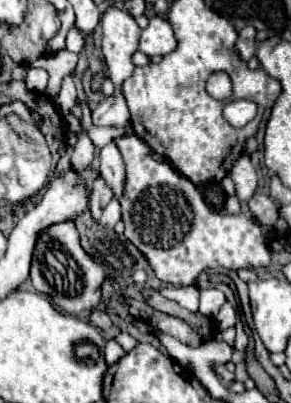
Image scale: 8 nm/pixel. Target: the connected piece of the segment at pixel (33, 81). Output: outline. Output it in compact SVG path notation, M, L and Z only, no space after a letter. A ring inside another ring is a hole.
M27 67L25 85L27 85L27 89L29 89L29 91L43 93L43 91L45 91L45 87L47 87L47 81L49 81L47 71L43 71L43 69L35 69L35 67Z

